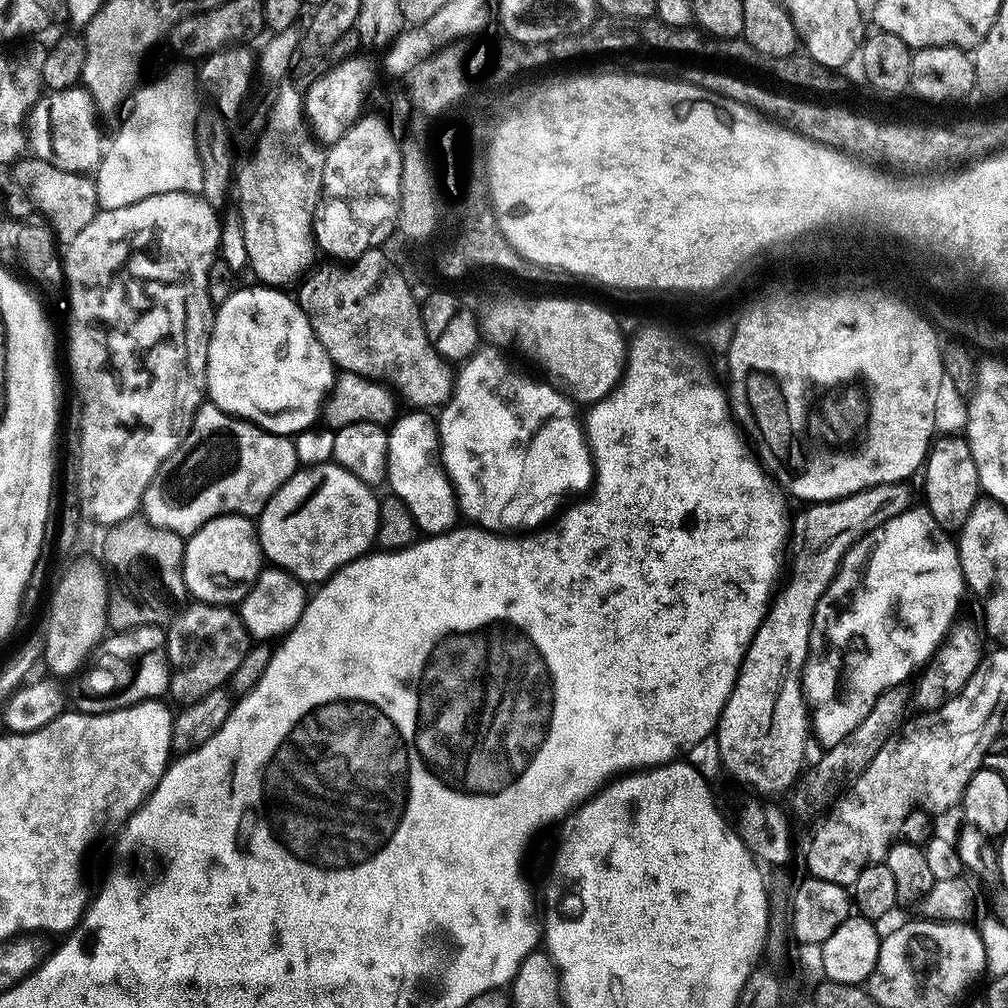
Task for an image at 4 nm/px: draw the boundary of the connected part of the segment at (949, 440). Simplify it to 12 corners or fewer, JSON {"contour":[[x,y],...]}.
{"contour":[[941,435],[922,469],[923,503],[963,528],[982,496],[965,437]]}

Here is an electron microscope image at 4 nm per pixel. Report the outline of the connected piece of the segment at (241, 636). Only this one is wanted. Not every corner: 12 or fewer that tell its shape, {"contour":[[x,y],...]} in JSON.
{"contour":[[189,603],[166,628],[167,695],[224,688],[246,658],[239,611]]}

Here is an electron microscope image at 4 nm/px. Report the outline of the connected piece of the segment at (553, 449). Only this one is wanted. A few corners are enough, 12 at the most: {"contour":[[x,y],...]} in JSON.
{"contour":[[484,346],[439,409],[465,521],[516,534],[594,479],[577,405]]}

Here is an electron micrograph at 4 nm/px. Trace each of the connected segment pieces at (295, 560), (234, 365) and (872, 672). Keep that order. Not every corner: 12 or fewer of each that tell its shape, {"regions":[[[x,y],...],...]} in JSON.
{"regions":[[[334,462],[258,517],[265,561],[308,586],[376,544],[380,500]],[[276,286],[212,317],[206,396],[279,436],[313,427],[334,365]],[[898,518],[814,610],[810,728],[842,742],[896,673]]]}

